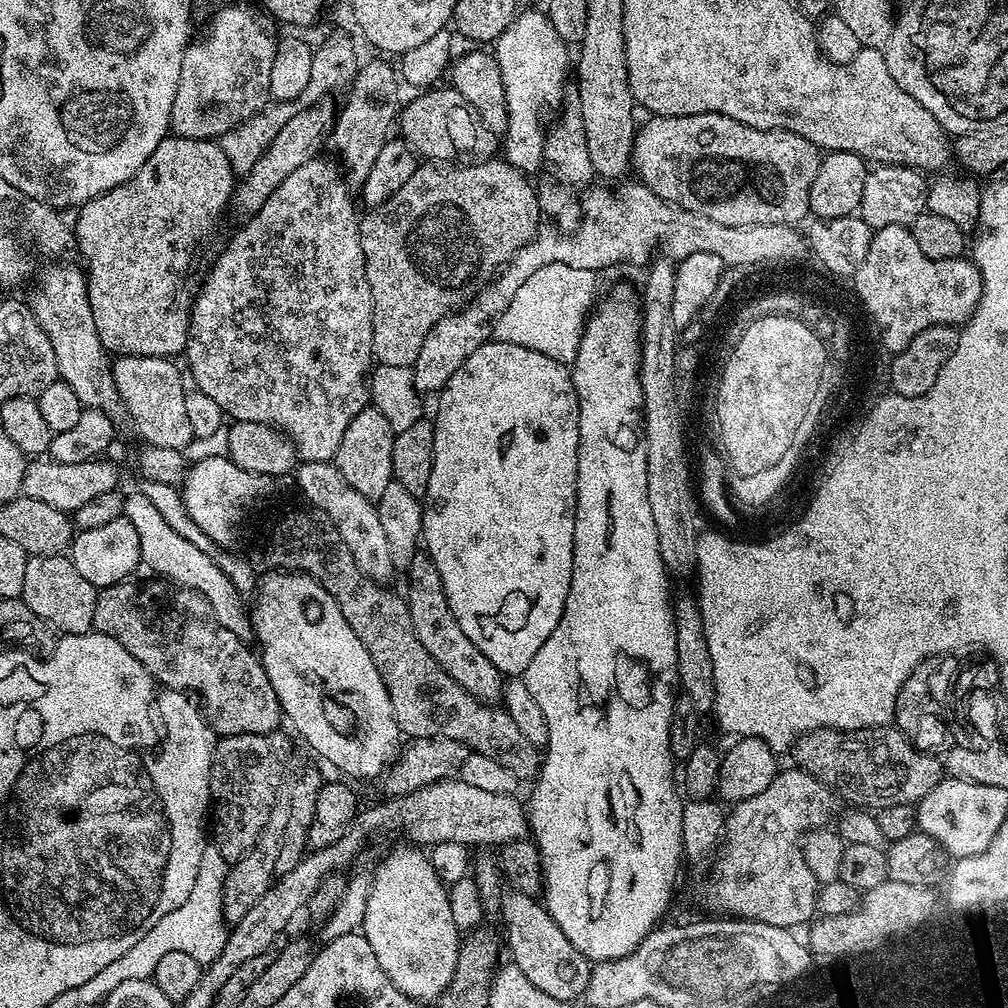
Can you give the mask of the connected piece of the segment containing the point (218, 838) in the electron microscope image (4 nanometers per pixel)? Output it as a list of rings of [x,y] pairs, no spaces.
[[[283,731],[266,734],[234,734],[217,739],[216,753],[212,756],[212,777],[208,779],[210,793],[210,840],[229,862],[241,860],[255,846],[266,822],[270,818],[270,810],[278,802],[276,796],[285,787],[284,771],[288,768],[288,759],[292,756],[292,740],[283,736]]]

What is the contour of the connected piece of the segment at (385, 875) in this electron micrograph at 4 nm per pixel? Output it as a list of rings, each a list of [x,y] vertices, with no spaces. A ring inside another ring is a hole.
[[[407,847],[390,853],[381,862],[380,869],[375,870],[362,934],[370,942],[374,958],[378,958],[378,966],[386,970],[386,978],[390,978],[390,982],[394,982],[394,986],[398,986],[402,994],[406,994],[411,1000],[436,1002],[452,985],[462,943],[462,929],[454,924],[454,918],[450,914],[448,888],[434,870],[431,859],[425,853],[423,856],[419,847]]]

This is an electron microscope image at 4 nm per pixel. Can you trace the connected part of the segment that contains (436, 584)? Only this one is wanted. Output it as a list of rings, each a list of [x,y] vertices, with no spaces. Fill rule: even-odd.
[[[417,551],[406,569],[406,576],[410,622],[414,622],[414,634],[418,634],[418,642],[426,646],[430,658],[434,658],[434,662],[438,662],[438,666],[442,666],[442,670],[446,670],[446,674],[450,674],[450,678],[454,678],[454,682],[466,690],[466,694],[478,698],[484,704],[495,705],[503,697],[505,677],[498,666],[494,666],[494,662],[490,662],[490,658],[486,658],[486,654],[482,654],[482,650],[478,650],[478,646],[466,638],[462,626],[458,626],[458,618],[454,618],[450,610],[450,602],[446,602],[442,578],[438,578],[438,566],[434,566],[427,551]]]

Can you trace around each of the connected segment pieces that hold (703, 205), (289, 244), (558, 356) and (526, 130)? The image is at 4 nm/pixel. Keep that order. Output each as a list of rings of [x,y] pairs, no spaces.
[[[703,112],[702,114],[686,114],[685,116],[654,116],[649,115],[648,121],[643,121],[642,126],[637,127],[636,140],[632,143],[632,168],[637,172],[639,183],[645,184],[650,190],[654,190],[656,196],[661,196],[669,204],[678,208],[684,208],[687,212],[702,214],[714,222],[722,222],[722,226],[731,228],[745,228],[751,224],[787,224],[799,225],[803,216],[809,215],[808,203],[810,202],[810,186],[814,186],[814,174],[818,174],[818,166],[822,159],[821,149],[811,144],[806,138],[802,138],[793,132],[782,130],[758,130],[754,126],[746,126],[729,116],[723,116],[717,112]]]
[[[321,154],[310,162],[302,162],[286,182],[282,182],[266,198],[264,205],[247,217],[248,225],[236,232],[236,237],[229,242],[216,265],[208,272],[204,280],[204,289],[191,301],[188,318],[188,368],[192,371],[195,387],[202,394],[214,398],[224,412],[225,417],[233,421],[262,422],[271,428],[284,433],[296,448],[296,455],[301,461],[322,463],[331,461],[338,450],[338,442],[342,442],[342,434],[346,434],[346,426],[354,422],[354,414],[358,414],[370,404],[370,373],[374,367],[372,355],[372,295],[370,282],[366,278],[366,262],[360,237],[361,217],[356,216],[356,204],[352,201],[350,185],[335,159],[327,160]]]
[[[564,264],[546,265],[534,270],[534,274],[522,282],[522,290],[518,290],[510,306],[497,320],[495,331],[499,339],[538,350],[538,354],[546,354],[559,364],[575,365],[584,323],[598,300],[596,278],[595,271]]]
[[[521,11],[516,21],[494,41],[494,55],[502,70],[502,84],[506,90],[508,131],[502,152],[508,163],[525,174],[533,174],[545,163],[544,141],[546,124],[544,115],[548,108],[559,109],[564,96],[564,83],[570,80],[569,45],[554,30],[547,15],[540,12]]]

